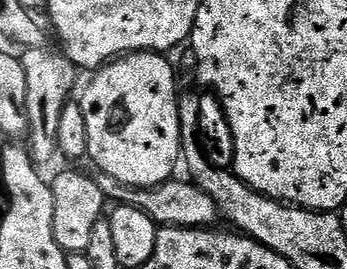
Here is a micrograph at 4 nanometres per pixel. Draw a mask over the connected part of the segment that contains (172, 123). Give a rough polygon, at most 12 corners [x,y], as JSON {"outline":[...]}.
{"outline":[[132,52],[78,101],[87,156],[130,188],[176,175],[175,68]]}

